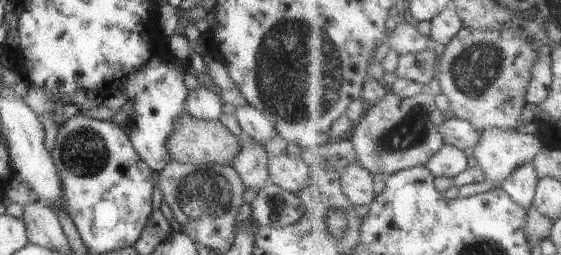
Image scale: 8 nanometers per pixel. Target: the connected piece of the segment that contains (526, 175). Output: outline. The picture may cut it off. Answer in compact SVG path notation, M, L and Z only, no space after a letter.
M533 160L517 168L499 186L505 189L505 192L508 192L509 196L512 196L512 199L517 201L517 204L529 210L530 206L534 204L539 178L540 176Z

